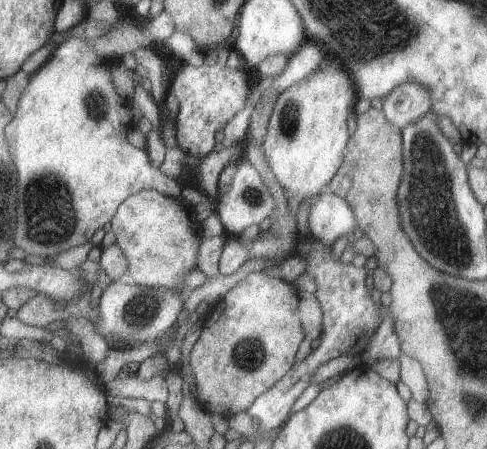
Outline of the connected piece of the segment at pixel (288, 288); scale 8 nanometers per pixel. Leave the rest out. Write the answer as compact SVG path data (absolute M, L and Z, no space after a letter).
M259 271L238 282L203 318L202 330L194 344L190 367L197 383L196 400L207 410L229 416L248 408L265 391L280 381L295 364L295 355L305 339L299 312L300 292L286 280Z

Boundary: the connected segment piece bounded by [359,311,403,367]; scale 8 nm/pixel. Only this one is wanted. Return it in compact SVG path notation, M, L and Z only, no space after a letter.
M386 311L380 327L371 337L371 342L365 352L360 355L360 363L364 367L368 367L373 361L378 361L379 359L398 361L402 354L400 342L395 332L394 320Z

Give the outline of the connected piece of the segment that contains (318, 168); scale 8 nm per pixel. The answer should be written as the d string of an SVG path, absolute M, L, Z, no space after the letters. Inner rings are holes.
M328 55L318 71L279 94L261 146L269 168L282 186L284 200L313 202L332 181L347 152L347 123L356 101L349 73Z

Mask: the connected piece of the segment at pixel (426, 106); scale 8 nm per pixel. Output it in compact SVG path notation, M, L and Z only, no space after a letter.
M405 83L383 100L381 112L392 127L402 131L431 112L431 99L422 86Z

